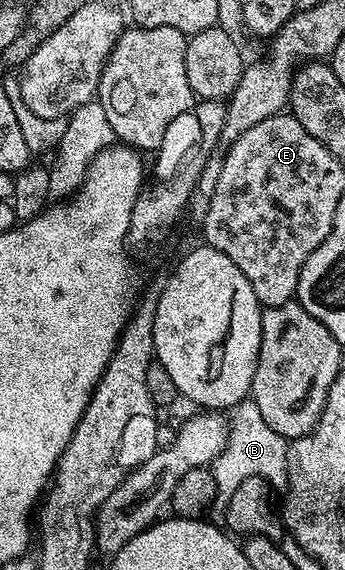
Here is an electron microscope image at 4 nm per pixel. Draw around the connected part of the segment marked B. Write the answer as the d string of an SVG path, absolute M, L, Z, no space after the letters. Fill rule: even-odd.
M248 398L230 413L227 430L227 445L221 454L210 465L211 473L215 479L215 495L220 501L230 500L237 486L245 482L245 478L260 476L267 481L272 489L279 490L287 482L287 450L289 441L277 430L269 427L269 422L261 418L261 410L257 410L254 400Z

